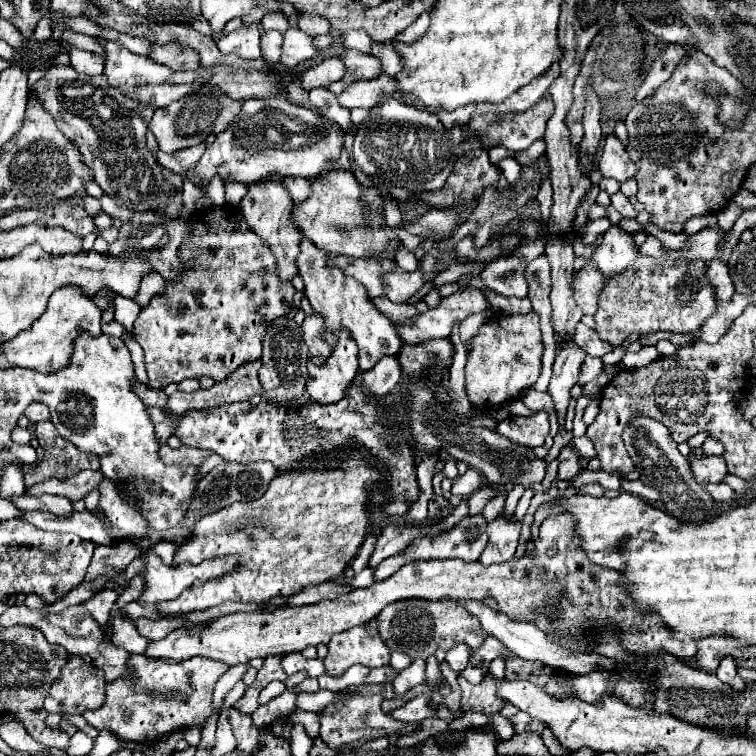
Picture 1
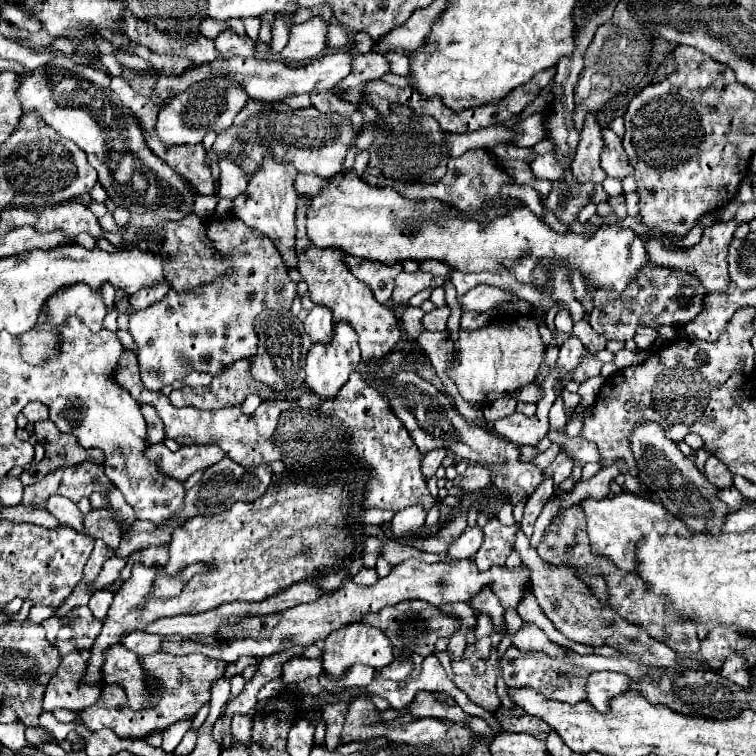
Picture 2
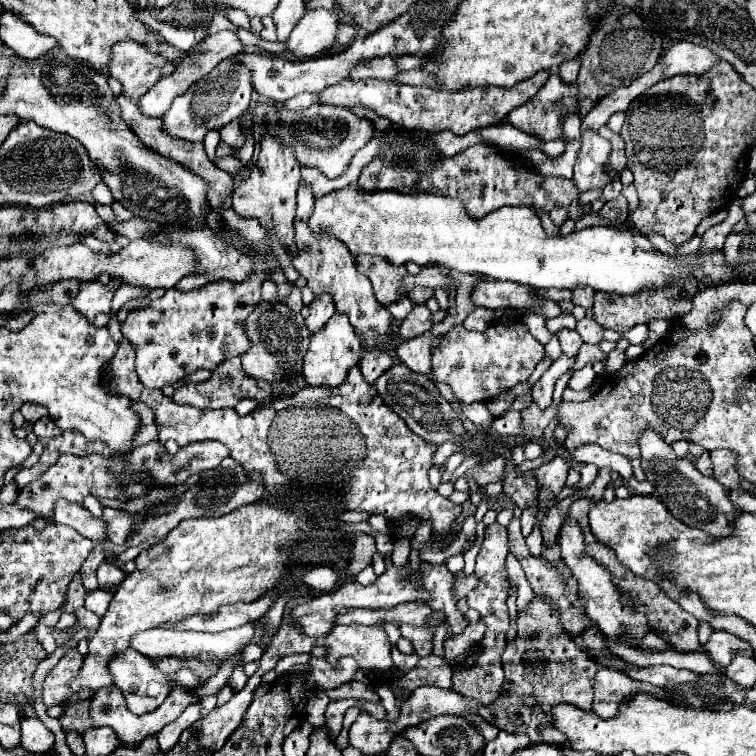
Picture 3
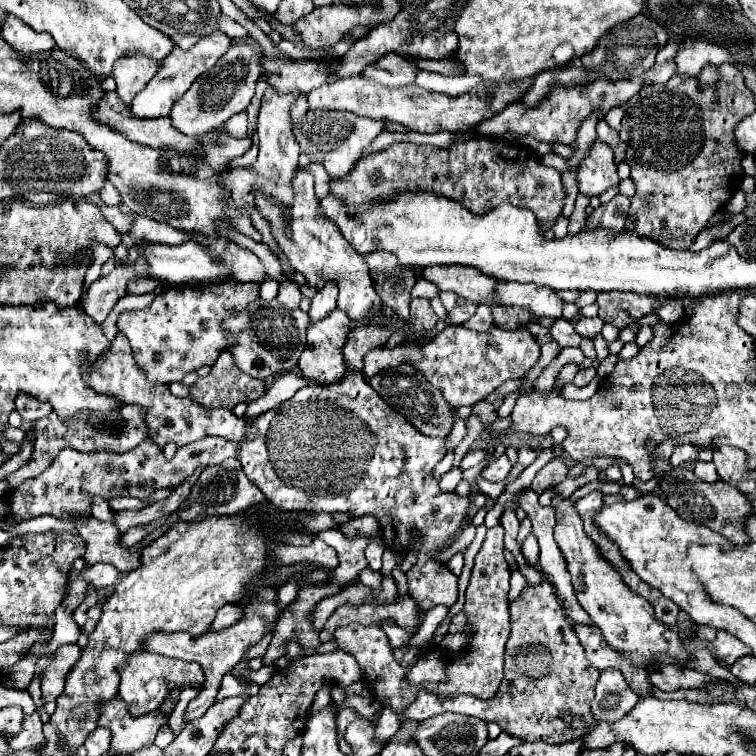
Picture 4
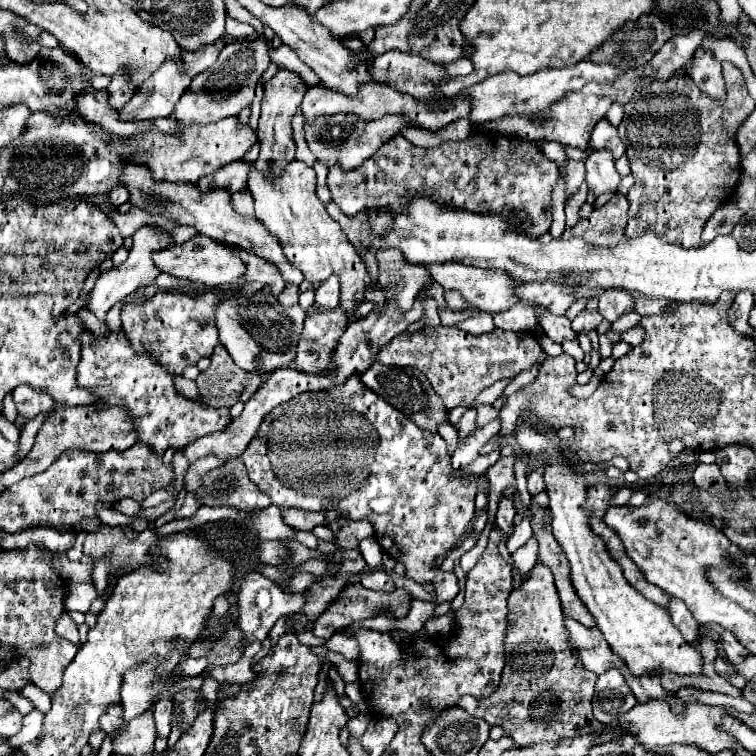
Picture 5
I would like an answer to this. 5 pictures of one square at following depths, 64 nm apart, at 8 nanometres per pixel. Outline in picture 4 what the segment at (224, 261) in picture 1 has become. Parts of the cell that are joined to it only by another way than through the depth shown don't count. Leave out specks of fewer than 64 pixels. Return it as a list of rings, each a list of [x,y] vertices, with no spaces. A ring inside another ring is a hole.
[[[212,282],[196,288],[164,288],[148,308],[122,312],[118,328],[130,340],[134,360],[150,382],[180,382],[184,374],[196,372],[202,366],[212,366],[224,350],[232,348],[232,340],[222,328],[222,320],[230,314],[244,312],[248,304],[258,298],[258,288],[260,284],[256,282]],[[206,298],[212,298],[212,302]]]

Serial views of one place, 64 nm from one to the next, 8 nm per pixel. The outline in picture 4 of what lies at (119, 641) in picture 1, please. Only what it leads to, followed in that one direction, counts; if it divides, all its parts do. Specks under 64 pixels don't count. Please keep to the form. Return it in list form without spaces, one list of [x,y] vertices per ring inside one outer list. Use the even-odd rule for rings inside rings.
[[[260,588],[258,594],[254,594],[250,598],[248,604],[244,604],[244,612],[246,612],[246,618],[240,620],[238,624],[222,630],[222,632],[204,632],[200,636],[190,636],[188,632],[152,632],[148,636],[144,636],[144,648],[148,652],[156,652],[160,656],[168,656],[168,658],[180,658],[180,660],[186,660],[186,662],[198,662],[204,670],[204,690],[198,694],[198,698],[194,698],[186,712],[184,712],[184,722],[190,722],[190,720],[196,720],[204,714],[204,710],[216,702],[216,692],[218,692],[218,686],[220,686],[220,680],[226,672],[230,672],[238,662],[240,658],[244,656],[244,652],[262,640],[262,636],[266,634],[266,630],[272,628],[276,616],[278,616],[278,606],[274,602],[274,596],[276,592],[272,588]]]

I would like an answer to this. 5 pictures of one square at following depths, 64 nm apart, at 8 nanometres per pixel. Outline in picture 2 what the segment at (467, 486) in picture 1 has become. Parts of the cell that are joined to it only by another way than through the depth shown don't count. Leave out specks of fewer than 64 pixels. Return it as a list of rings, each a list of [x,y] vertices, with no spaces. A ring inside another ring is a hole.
[[[470,464],[464,474],[456,476],[454,486],[462,488],[464,492],[478,492],[490,484],[488,480],[488,470],[486,468],[476,468],[476,464]]]

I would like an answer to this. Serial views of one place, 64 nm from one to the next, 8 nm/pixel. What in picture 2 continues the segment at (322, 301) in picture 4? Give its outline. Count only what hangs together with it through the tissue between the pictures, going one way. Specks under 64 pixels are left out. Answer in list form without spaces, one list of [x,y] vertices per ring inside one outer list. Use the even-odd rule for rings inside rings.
[[[316,306],[304,320],[304,330],[312,344],[328,344],[332,340],[332,316],[328,316],[326,308]]]

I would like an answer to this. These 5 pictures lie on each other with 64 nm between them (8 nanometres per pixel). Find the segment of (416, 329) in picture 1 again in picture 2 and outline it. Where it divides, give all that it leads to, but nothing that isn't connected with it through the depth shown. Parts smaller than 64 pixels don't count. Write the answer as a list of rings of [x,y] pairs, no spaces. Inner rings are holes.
[[[478,284],[472,290],[468,290],[464,296],[458,296],[458,306],[462,312],[486,312],[496,308],[504,300],[512,300],[514,294],[504,292],[494,286]],[[444,304],[442,308],[434,308],[432,312],[424,314],[422,326],[424,326],[424,330],[428,330],[428,332],[444,332],[444,330],[446,330],[448,316],[450,316],[450,306]]]

